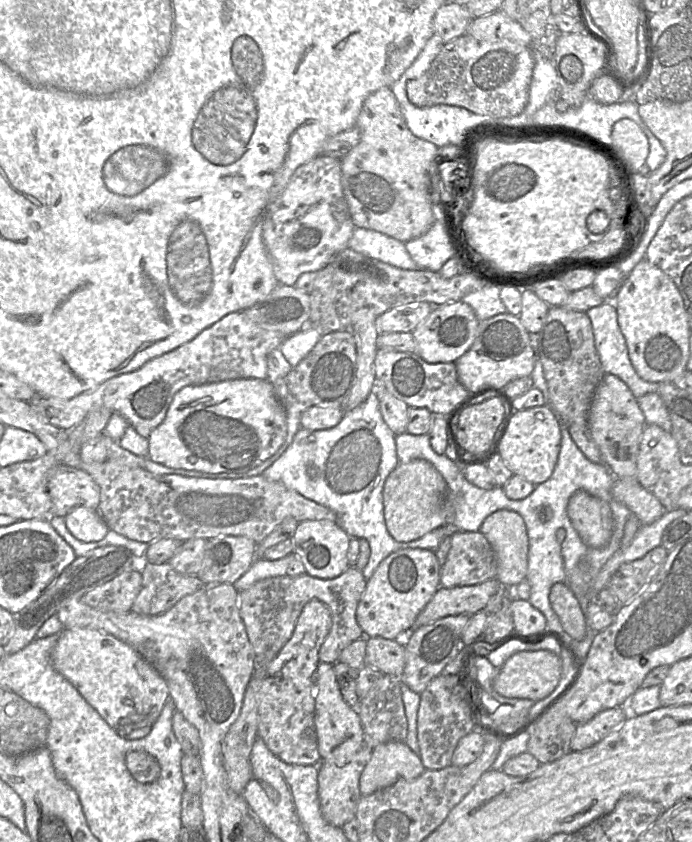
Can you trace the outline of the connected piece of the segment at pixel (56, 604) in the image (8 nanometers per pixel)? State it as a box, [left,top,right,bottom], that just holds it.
[4,545,138,655]

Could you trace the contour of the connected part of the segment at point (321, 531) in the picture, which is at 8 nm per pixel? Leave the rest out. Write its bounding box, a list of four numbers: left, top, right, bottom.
[293,520,351,579]

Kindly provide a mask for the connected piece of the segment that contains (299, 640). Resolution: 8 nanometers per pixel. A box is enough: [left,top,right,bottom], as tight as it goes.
[256,601,332,765]

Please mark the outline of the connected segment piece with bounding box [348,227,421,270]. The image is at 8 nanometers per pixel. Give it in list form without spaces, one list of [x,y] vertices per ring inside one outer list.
[[[355,227],[348,247],[397,268],[421,269],[410,257],[404,242],[375,230]]]

